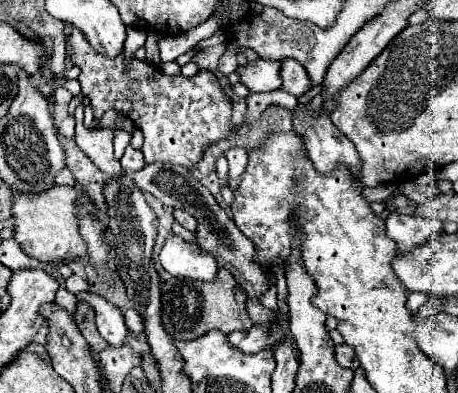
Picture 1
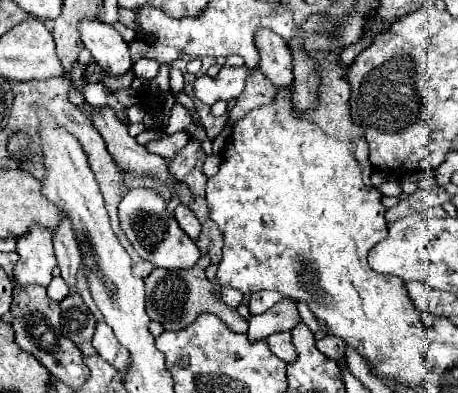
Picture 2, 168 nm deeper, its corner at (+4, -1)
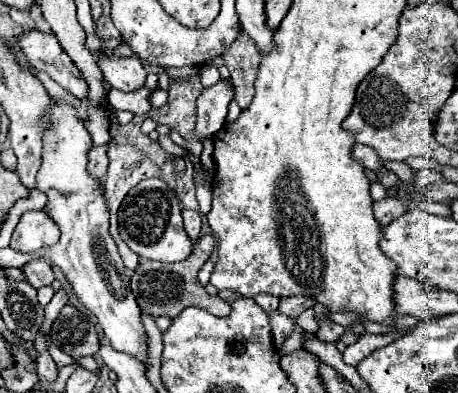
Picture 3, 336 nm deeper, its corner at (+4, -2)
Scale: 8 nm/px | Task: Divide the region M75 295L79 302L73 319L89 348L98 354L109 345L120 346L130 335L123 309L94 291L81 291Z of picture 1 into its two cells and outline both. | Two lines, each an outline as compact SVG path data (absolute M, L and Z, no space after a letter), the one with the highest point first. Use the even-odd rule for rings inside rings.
M81 291L75 294L76 299L85 302L95 312L95 325L100 336L112 346L120 346L130 333L125 325L123 309L108 299L94 293L94 291Z
M79 301L73 319L78 330L80 330L80 334L84 336L84 340L87 341L89 348L95 351L95 354L100 353L105 347L109 347L109 343L97 331L95 312L92 307L83 301Z

